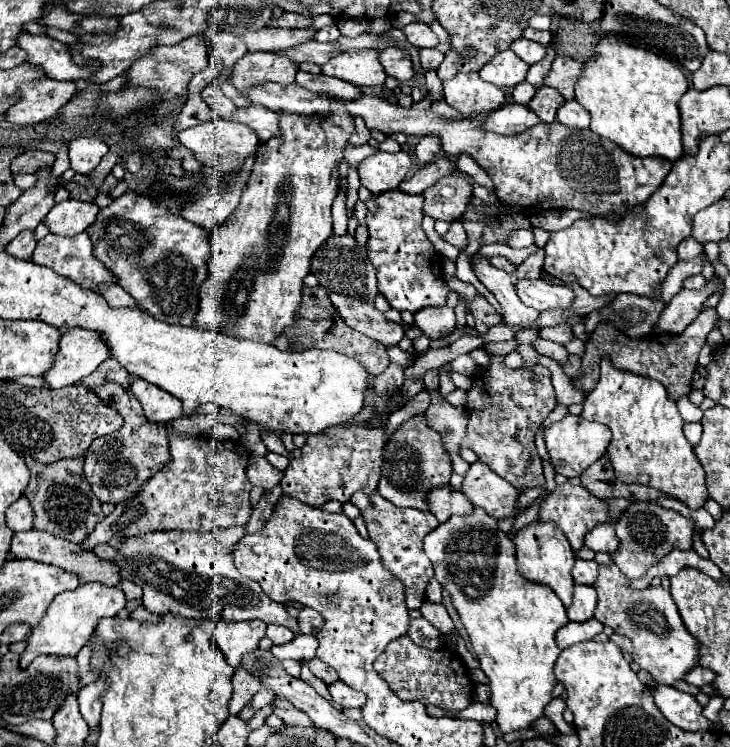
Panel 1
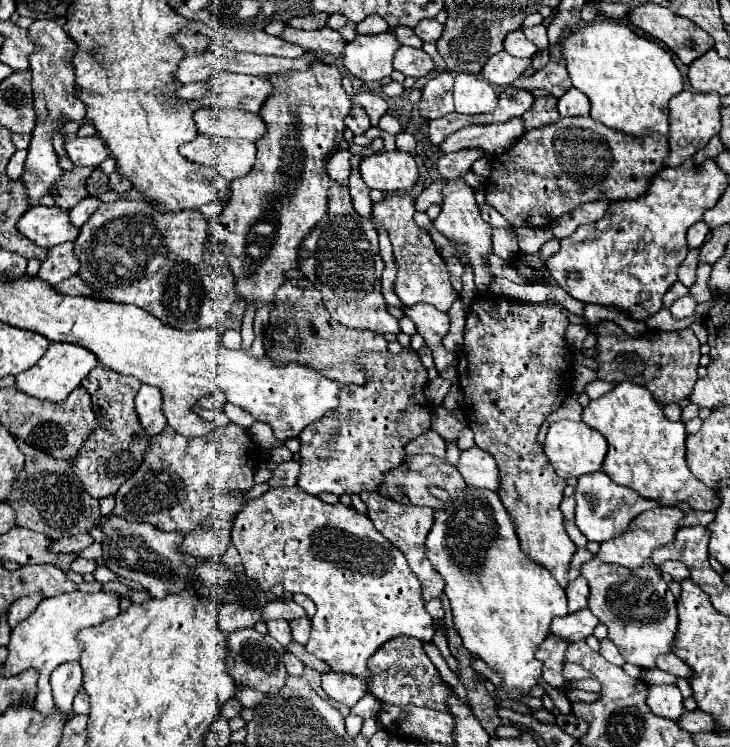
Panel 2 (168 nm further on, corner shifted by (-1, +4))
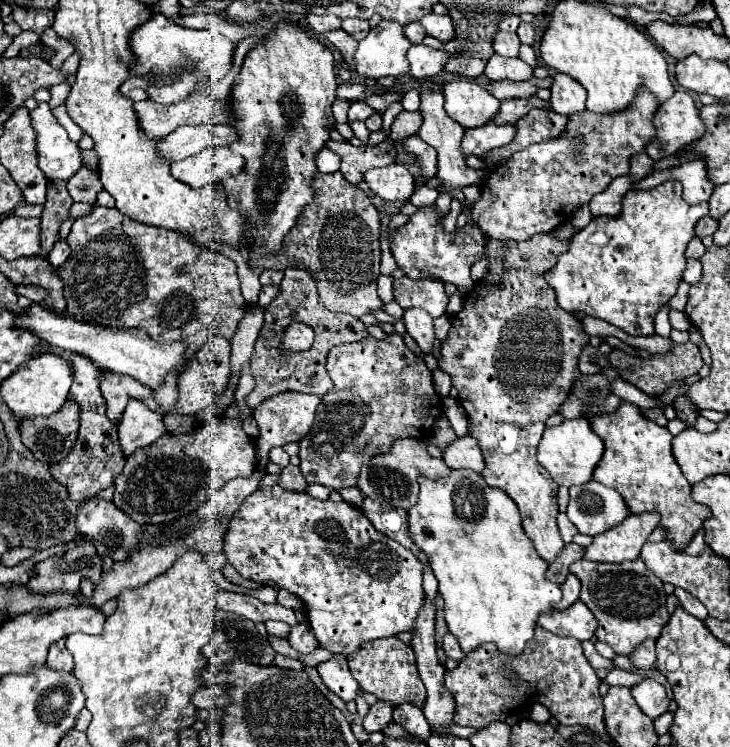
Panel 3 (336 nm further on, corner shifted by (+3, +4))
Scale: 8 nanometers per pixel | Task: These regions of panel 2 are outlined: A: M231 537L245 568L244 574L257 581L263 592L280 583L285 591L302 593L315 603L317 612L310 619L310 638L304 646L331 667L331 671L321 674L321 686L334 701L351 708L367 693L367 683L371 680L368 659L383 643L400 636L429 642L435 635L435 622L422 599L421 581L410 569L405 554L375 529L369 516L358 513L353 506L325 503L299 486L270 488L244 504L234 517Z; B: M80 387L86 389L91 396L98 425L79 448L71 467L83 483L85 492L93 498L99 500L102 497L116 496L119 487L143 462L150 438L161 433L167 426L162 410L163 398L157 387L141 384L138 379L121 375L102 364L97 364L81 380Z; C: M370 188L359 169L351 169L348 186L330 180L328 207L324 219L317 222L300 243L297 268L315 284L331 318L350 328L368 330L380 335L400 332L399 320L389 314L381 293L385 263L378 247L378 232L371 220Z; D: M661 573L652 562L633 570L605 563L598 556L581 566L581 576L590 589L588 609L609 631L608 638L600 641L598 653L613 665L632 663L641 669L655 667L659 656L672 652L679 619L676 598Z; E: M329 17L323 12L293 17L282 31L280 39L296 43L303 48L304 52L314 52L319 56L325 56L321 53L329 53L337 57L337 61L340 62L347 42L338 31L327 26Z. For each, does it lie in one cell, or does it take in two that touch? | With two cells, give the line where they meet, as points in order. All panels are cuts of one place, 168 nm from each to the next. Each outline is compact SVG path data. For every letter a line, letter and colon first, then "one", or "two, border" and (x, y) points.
A: two, border (331, 670), (354, 674), (362, 678), (366, 683)
B: two, border (141, 384), (133, 395), (134, 410), (140, 427), (150, 437)
C: two, border (348, 186), (352, 207), (362, 217), (370, 218)
D: two, border (608, 638), (617, 650), (626, 662)
E: two, border (287, 25), (305, 30), (314, 30), (326, 26)

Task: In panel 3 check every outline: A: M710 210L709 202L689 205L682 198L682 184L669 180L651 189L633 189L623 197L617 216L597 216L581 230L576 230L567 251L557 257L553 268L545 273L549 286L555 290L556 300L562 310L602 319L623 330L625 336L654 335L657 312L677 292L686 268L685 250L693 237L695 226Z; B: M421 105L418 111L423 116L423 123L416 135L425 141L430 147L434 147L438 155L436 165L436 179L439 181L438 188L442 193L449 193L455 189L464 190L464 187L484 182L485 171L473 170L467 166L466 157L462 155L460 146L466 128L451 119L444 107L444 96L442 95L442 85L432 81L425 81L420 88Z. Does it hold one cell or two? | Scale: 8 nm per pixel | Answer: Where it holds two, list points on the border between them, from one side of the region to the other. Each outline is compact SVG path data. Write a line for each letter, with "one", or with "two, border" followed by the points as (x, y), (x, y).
A: one
B: one

